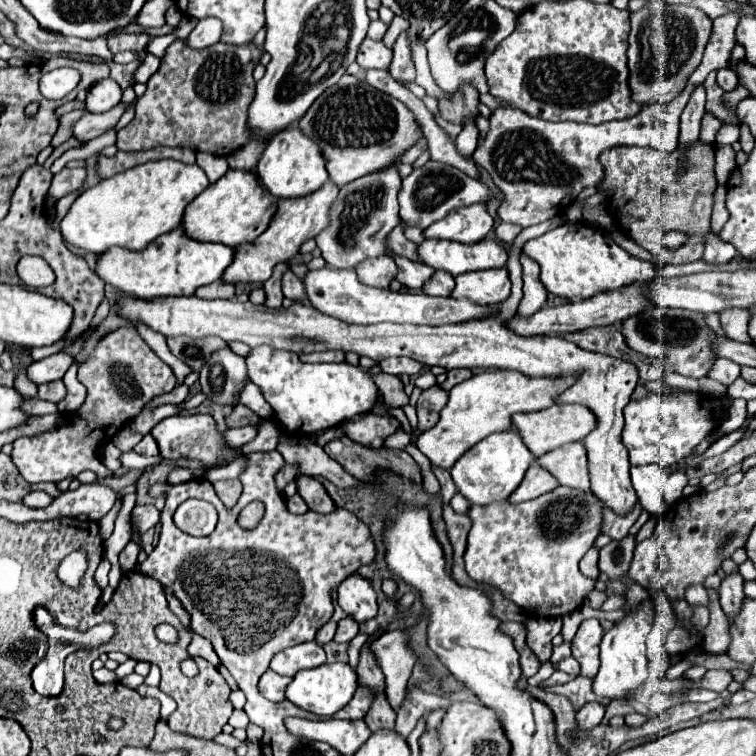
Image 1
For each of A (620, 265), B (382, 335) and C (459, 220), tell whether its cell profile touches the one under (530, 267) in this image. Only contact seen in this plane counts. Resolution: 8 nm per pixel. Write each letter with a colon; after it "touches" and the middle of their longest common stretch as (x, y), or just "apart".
A: touches (539, 270)
B: touches (523, 283)
C: apart

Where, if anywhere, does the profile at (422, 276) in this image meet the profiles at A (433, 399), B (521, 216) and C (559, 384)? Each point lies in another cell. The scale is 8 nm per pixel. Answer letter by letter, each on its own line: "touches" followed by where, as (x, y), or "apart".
A: apart
B: apart
C: apart

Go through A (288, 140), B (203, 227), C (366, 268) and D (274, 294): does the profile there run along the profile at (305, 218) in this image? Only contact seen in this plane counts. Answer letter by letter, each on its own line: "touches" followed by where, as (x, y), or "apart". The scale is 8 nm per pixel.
A: touches (304, 195)
B: touches (263, 232)
C: apart
D: touches (272, 271)

